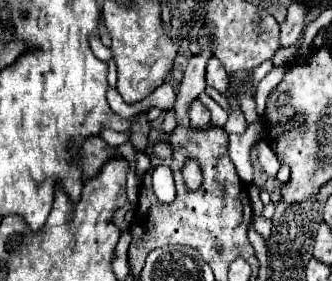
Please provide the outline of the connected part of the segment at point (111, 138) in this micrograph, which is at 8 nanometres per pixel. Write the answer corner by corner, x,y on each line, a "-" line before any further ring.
104,129
100,133
100,137
102,137
109,145
116,147
126,143
129,140
130,132
127,131
120,133
111,129

